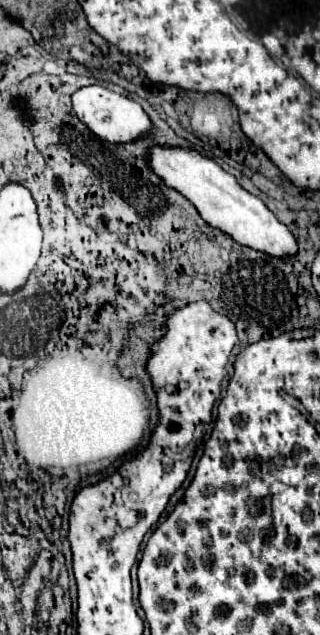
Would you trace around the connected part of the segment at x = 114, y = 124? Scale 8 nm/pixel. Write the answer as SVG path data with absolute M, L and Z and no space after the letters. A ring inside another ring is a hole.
M102 85L82 87L72 95L72 105L78 119L90 127L100 139L110 143L132 143L136 139L146 139L152 133L152 119L146 115L142 105L126 95L114 93Z

